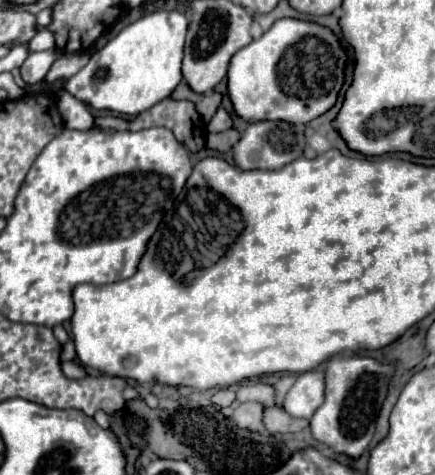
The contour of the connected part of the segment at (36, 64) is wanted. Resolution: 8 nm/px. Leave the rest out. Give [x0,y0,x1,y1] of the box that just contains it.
[20,49,60,83]

